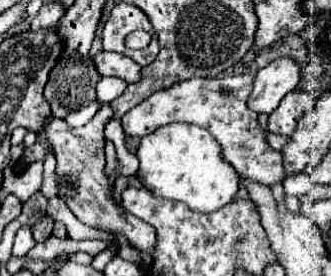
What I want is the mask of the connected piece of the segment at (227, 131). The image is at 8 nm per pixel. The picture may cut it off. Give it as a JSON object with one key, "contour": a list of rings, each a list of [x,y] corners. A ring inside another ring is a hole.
{"contour":[[[241,73],[229,77],[209,77],[209,79],[187,79],[173,83],[169,89],[155,91],[149,99],[133,107],[133,111],[125,113],[123,129],[127,135],[145,137],[153,133],[157,127],[169,123],[193,123],[207,129],[221,147],[221,157],[235,167],[241,179],[257,181],[261,185],[275,185],[287,179],[283,167],[283,153],[275,151],[267,143],[267,131],[259,125],[259,115],[249,109],[247,101],[253,91],[255,75]],[[221,89],[229,89],[229,95],[223,95]]]}

